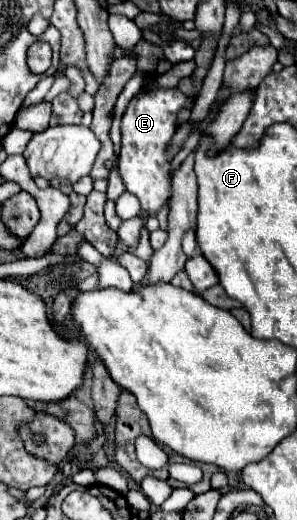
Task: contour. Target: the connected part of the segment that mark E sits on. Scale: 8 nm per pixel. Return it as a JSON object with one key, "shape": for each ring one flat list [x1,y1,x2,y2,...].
{"shape":[[162,89,158,91,138,91,120,121,120,131,122,131,122,147,120,147,120,157,118,157,118,171,120,177,126,185,126,191,138,197,142,209,148,215,154,215,160,207,168,203,170,197,170,159,164,155,174,131,176,131,176,111,180,107,190,105,192,101,178,89]]}

